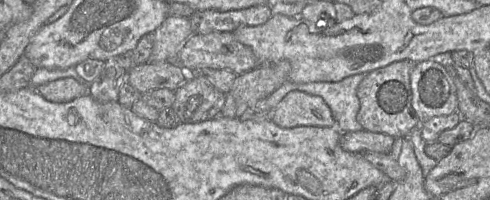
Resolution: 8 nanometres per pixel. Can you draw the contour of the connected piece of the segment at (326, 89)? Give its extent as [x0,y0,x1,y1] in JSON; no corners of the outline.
[266,73,365,132]

